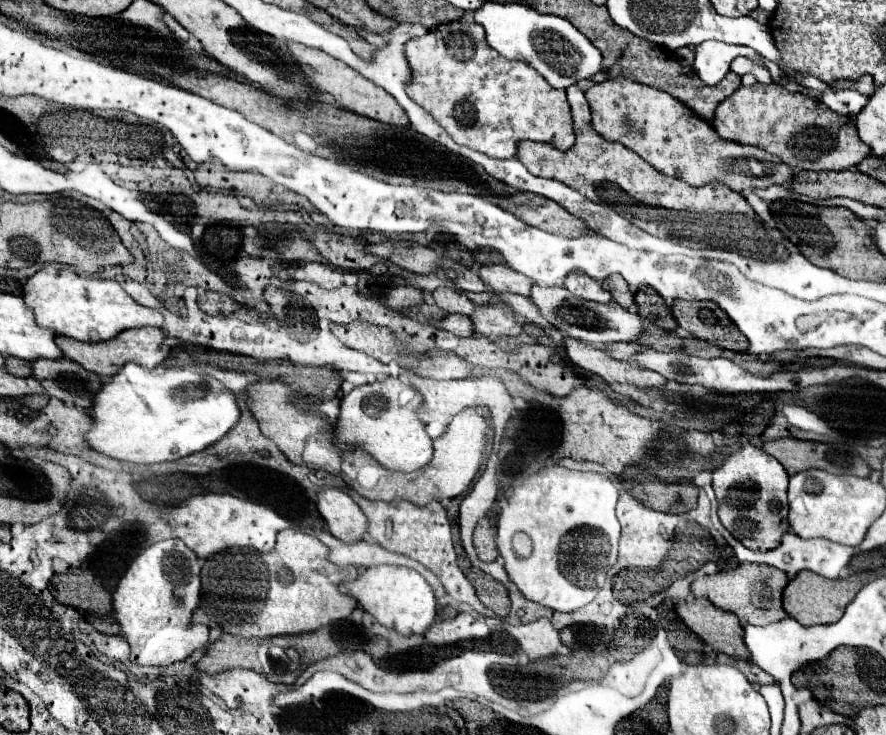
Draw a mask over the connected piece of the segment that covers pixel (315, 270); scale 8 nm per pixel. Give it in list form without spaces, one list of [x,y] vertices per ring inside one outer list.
[[[305,262],[293,272],[295,280],[311,280],[321,288],[339,288],[343,286],[343,272],[321,262]]]

